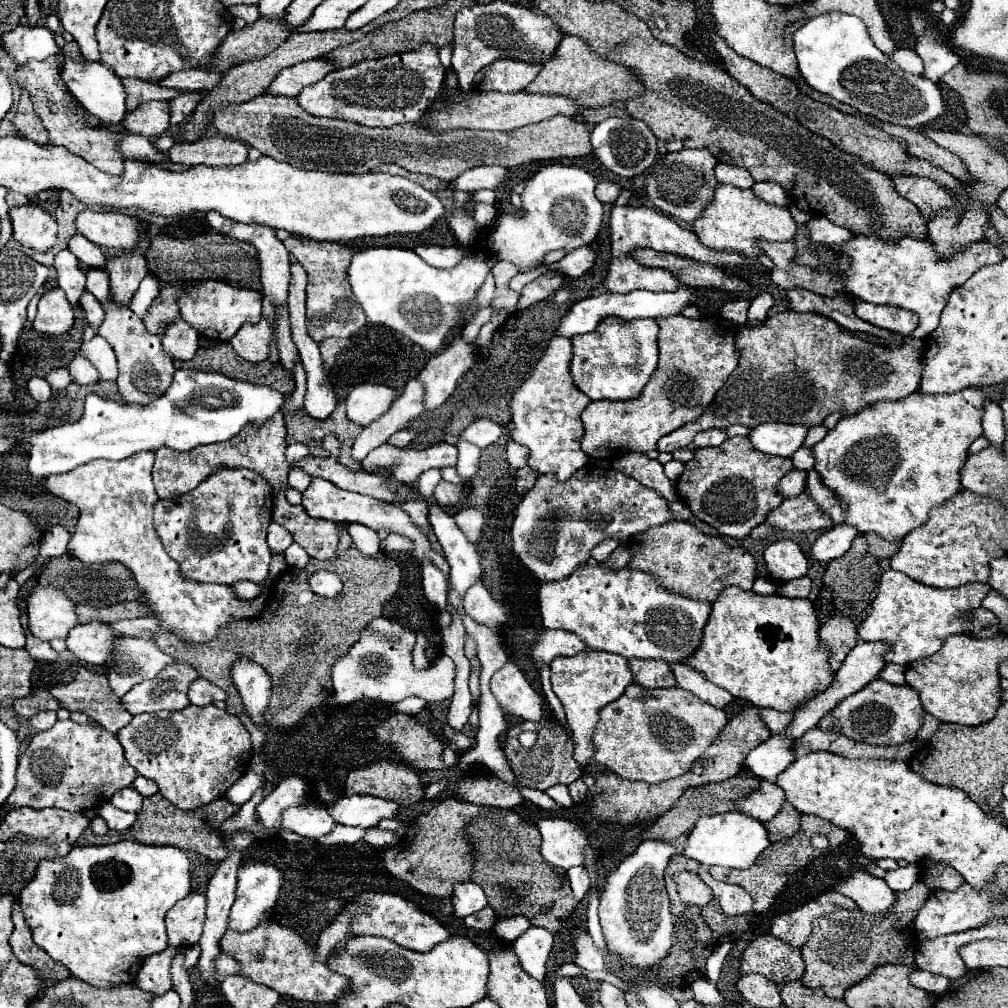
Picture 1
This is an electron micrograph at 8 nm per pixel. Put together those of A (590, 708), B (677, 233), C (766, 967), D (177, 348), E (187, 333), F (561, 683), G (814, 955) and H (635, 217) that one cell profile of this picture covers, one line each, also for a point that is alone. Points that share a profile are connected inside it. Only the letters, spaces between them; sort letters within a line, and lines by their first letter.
A F
B H
C
D E
G

